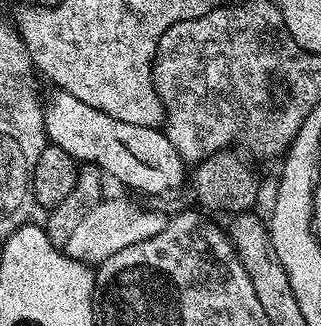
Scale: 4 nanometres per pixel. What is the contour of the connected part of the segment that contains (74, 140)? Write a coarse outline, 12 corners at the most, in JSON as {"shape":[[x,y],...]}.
{"shape":[[54,88],[48,144],[141,193],[186,184],[160,129]]}

